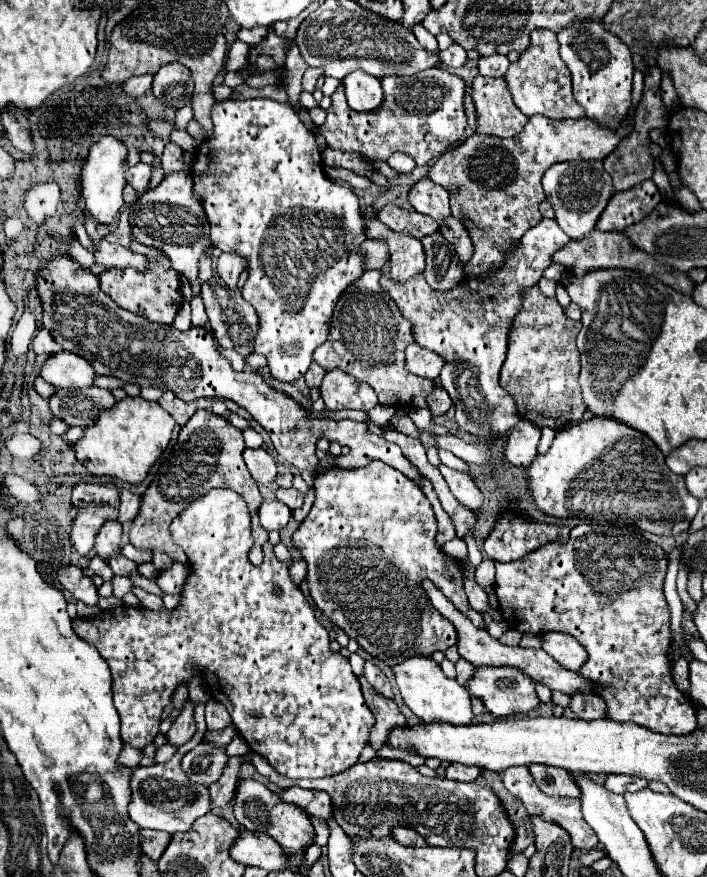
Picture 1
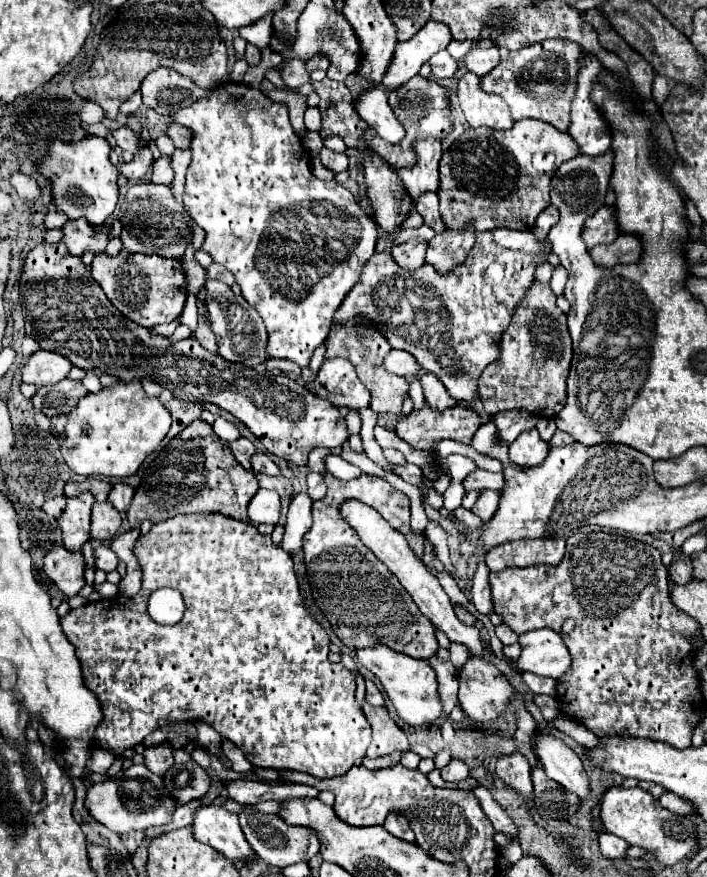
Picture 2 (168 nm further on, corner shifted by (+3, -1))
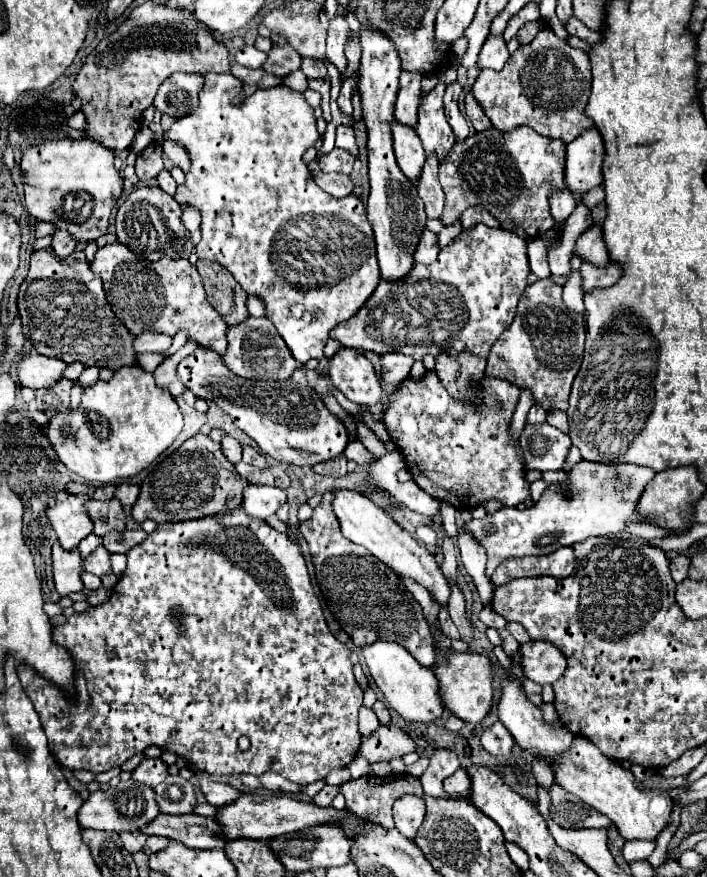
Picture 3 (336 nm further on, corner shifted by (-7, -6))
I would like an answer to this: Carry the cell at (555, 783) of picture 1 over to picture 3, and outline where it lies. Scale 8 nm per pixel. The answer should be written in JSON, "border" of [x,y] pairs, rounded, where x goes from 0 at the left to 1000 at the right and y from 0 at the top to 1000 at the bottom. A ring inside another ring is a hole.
{"border":[[[789,894],[778,899],[778,910],[781,910],[778,928],[784,937],[798,944],[860,944],[866,940],[860,930],[851,930],[849,926],[837,924]]]}

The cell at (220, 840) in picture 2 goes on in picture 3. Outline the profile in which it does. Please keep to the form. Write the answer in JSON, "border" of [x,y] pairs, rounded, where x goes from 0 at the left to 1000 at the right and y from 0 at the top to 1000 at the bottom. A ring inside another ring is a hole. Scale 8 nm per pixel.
{"border":[[[223,928],[209,942],[204,942],[204,951],[209,953],[232,953],[246,960],[255,960],[266,967],[317,967],[320,958],[306,953],[306,937],[300,933],[277,930],[277,928],[255,928],[238,930]]]}

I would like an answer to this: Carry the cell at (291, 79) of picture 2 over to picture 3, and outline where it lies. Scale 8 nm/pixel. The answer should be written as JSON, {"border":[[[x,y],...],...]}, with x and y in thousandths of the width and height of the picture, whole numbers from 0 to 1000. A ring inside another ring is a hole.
{"border":[[[427,66],[427,82],[436,89],[458,89],[464,84],[461,73],[455,68],[447,68],[447,66]]]}

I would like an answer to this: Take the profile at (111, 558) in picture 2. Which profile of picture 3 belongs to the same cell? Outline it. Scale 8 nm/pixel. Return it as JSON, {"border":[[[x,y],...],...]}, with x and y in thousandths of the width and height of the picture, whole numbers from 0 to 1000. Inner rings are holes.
{"border":[[[139,623],[124,636],[119,636],[119,652],[144,657],[156,652],[156,629],[147,623]]]}

